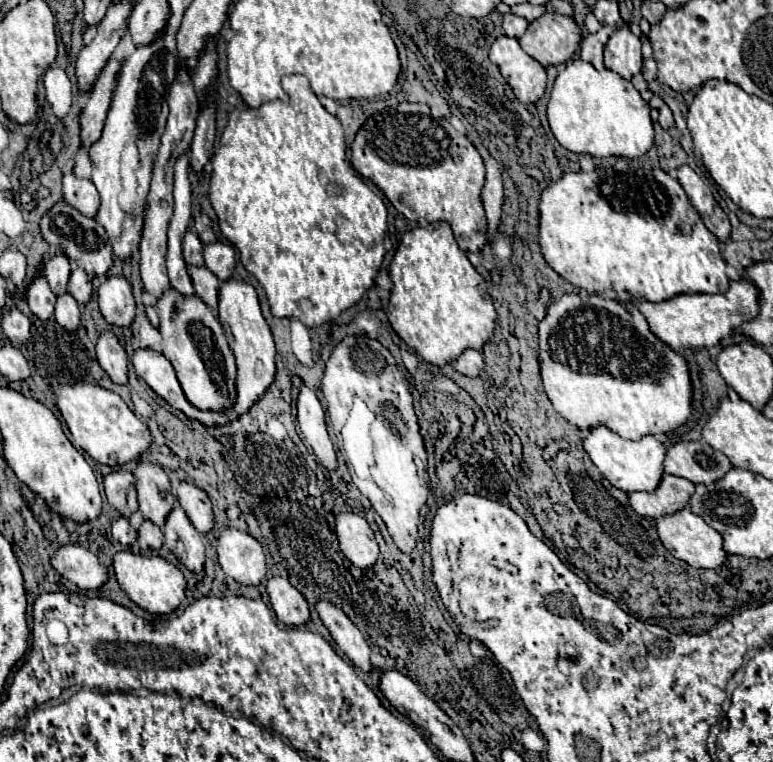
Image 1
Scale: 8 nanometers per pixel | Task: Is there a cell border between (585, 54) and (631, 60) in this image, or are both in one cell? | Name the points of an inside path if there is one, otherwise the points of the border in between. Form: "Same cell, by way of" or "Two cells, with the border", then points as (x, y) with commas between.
Two cells, with the border (603, 68), (604, 47), (606, 46), (606, 43), (609, 41), (609, 38), (618, 30), (620, 26)

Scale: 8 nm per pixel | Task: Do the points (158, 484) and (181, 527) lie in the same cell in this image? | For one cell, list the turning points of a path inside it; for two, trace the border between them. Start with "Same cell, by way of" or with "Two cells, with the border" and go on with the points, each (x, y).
Two cells, with the border (162, 529), (162, 527), (165, 525), (167, 516), (171, 513), (171, 510), (174, 508), (174, 505), (177, 502)

